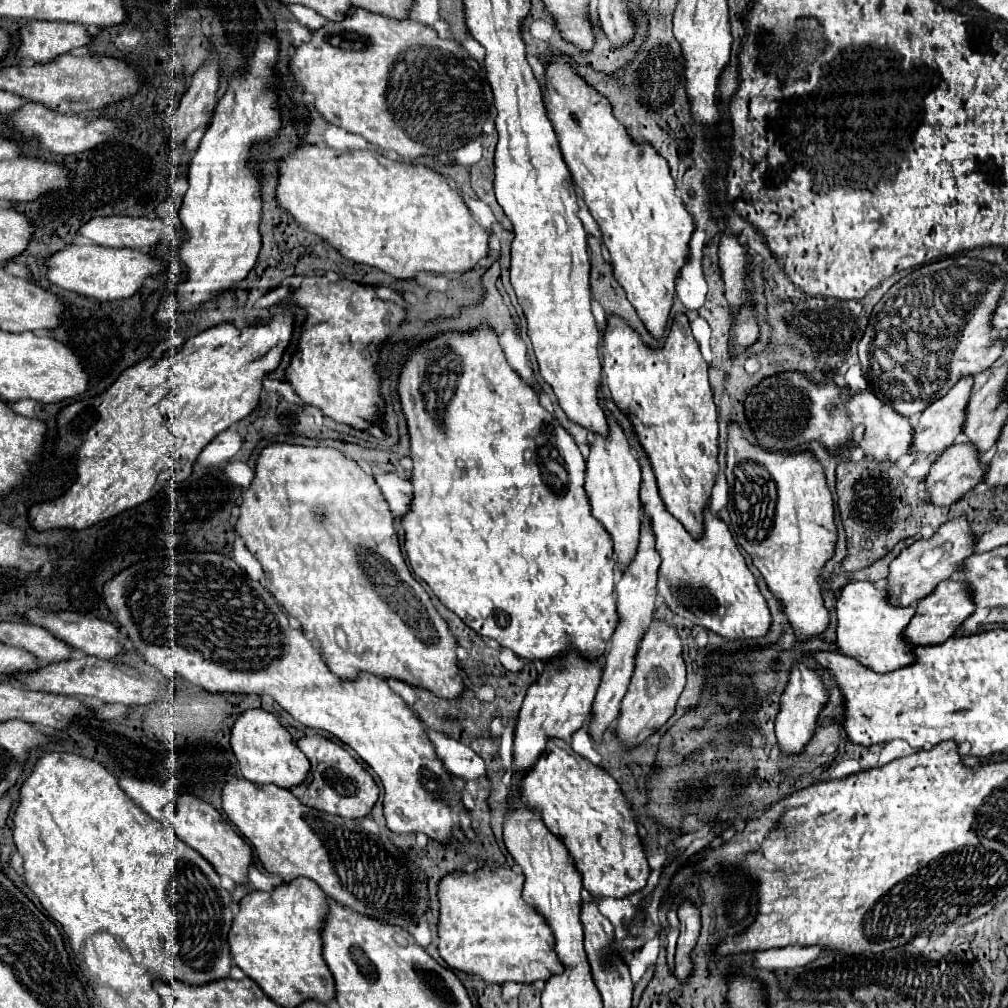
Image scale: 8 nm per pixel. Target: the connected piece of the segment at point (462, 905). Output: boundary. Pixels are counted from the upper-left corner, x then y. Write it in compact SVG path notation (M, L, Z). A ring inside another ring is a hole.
M493 860L481 862L477 870L453 870L437 884L439 898L439 954L449 968L477 974L485 982L535 982L561 972L553 950L553 934L541 916L525 906L521 898L523 874L515 874Z

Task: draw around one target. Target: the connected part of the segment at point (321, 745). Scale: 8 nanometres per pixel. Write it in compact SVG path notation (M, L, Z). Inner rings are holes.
M319 734L303 736L299 740L299 748L307 754L311 770L307 772L309 776L301 784L291 788L291 792L295 792L295 796L303 804L327 814L337 814L353 820L365 818L371 812L373 804L379 798L379 788L371 778L371 774L347 750L343 750L337 742Z

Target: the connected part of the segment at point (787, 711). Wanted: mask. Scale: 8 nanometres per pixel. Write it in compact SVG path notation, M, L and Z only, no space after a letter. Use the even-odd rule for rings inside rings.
M803 664L793 666L789 682L787 682L787 688L785 688L783 696L781 696L779 716L775 720L775 734L777 734L779 746L781 746L783 752L787 752L787 750L801 752L803 750L803 746L813 736L815 720L817 720L819 712L823 710L825 702L827 702L827 692L825 692L825 686L823 686L821 678L811 668L807 668Z

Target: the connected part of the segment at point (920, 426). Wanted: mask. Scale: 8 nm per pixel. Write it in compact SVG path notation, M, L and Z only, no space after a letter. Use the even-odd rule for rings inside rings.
M961 378L961 382L957 382L949 394L945 394L943 398L939 398L937 402L929 404L925 408L925 412L921 414L915 430L913 430L913 442L911 442L911 454L915 456L915 462L927 458L933 452L941 452L947 446L953 444L955 436L961 434L961 426L963 426L963 418L965 418L965 406L969 400L969 392L971 392L971 384L973 378Z

